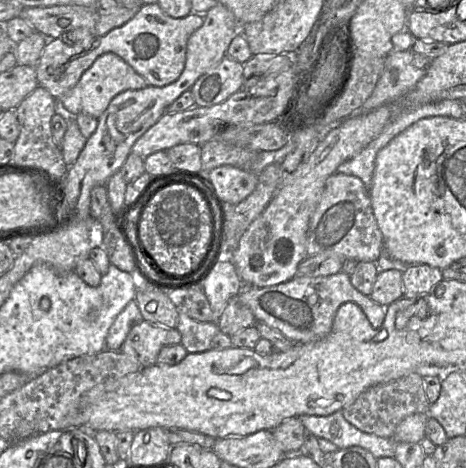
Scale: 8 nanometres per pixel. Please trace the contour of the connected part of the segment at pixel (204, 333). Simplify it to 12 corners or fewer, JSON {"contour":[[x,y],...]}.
{"contour":[[179,309],[176,329],[188,353],[211,349],[220,331]]}

